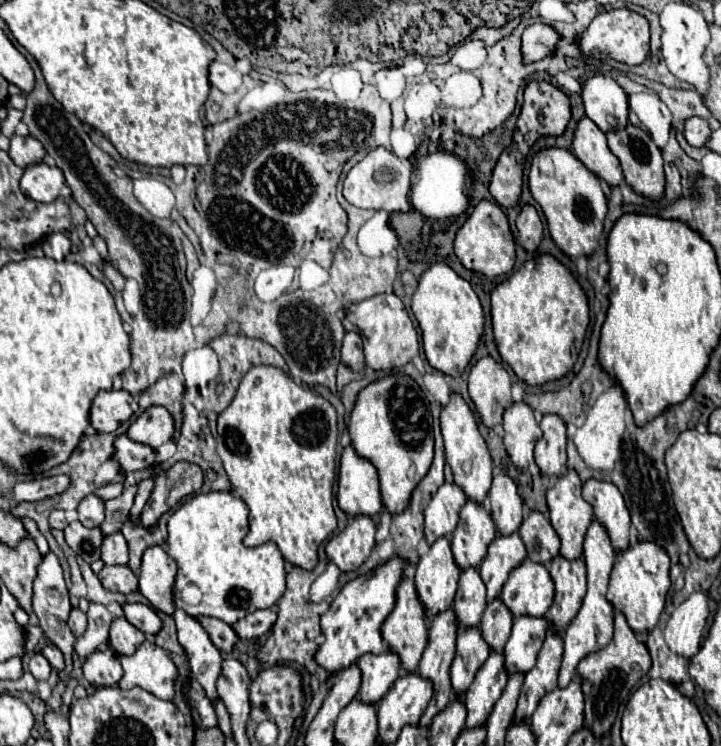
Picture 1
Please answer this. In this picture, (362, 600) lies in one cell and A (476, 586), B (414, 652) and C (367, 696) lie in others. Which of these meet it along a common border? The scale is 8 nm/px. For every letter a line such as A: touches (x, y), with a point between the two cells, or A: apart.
A: apart
B: touches (387, 616)
C: touches (370, 653)

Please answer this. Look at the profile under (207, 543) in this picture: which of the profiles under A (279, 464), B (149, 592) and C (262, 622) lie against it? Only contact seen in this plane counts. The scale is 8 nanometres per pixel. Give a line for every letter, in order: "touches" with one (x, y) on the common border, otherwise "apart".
A: touches (248, 528)
B: touches (175, 574)
C: touches (251, 612)

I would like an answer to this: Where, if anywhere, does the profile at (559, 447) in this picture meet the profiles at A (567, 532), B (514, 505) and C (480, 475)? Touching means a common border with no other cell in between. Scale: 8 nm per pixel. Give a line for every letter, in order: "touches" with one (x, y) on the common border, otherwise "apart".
A: touches (560, 476)
B: apart
C: apart

